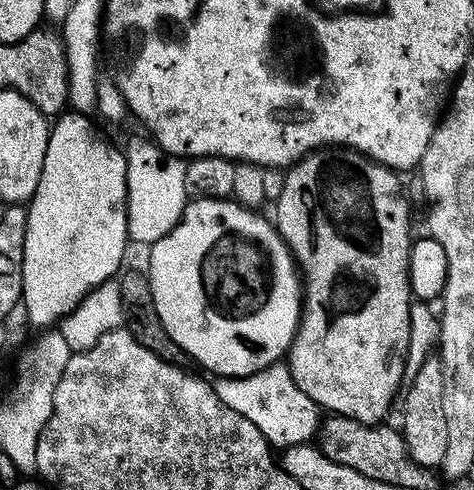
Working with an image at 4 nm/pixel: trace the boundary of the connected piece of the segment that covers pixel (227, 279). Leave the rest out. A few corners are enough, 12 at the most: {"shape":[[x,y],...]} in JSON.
{"shape":[[233,198],[149,249],[164,330],[215,377],[279,363],[300,269]]}

